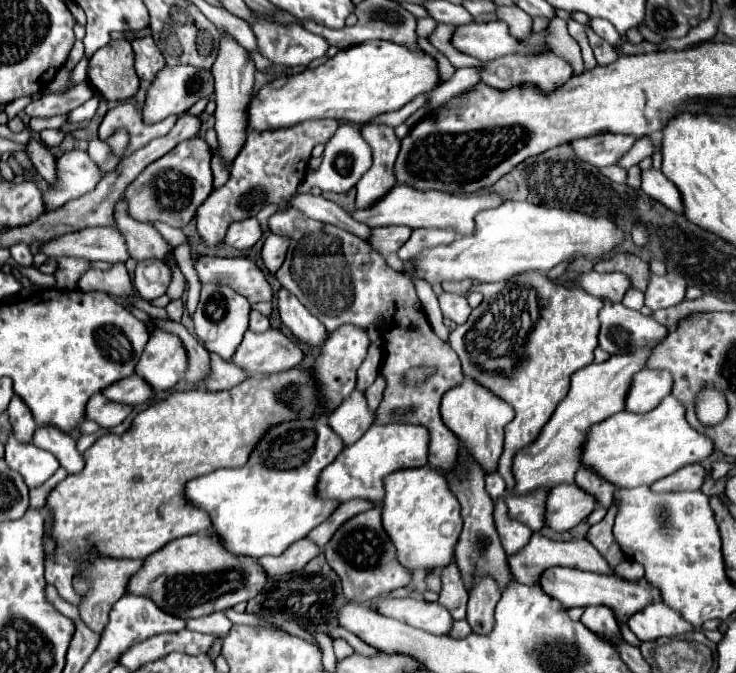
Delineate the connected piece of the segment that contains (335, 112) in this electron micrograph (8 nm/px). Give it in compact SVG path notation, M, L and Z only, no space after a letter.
M370 40L340 50L314 70L282 76L252 98L248 106L250 130L278 130L314 118L336 118L364 124L370 118L400 110L418 94L428 94L440 84L438 62L424 50L410 50L390 40Z

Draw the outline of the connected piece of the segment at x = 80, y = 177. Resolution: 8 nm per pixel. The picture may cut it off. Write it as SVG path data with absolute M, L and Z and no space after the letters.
M84 150L66 152L56 160L56 166L58 166L56 186L48 186L44 194L48 210L56 210L68 200L80 198L82 194L94 190L94 186L102 178L100 168Z

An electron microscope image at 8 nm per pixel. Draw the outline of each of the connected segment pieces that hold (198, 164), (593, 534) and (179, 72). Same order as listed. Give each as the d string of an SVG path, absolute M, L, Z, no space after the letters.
M196 136L180 142L160 160L144 168L144 172L126 188L124 202L128 204L130 216L140 222L164 222L174 228L184 228L196 214L198 206L212 192L212 170L210 170L212 150L210 144Z
M610 506L608 514L594 526L590 526L586 540L592 542L592 546L604 556L604 560L608 562L608 566L616 568L622 560L624 560L624 552L620 550L614 534L612 534L612 526L614 526L614 518L616 518L618 508Z
M166 66L164 70L160 70L160 74L156 74L146 92L146 102L142 106L144 122L160 122L170 114L186 112L194 102L212 94L214 94L214 82L210 70L200 70L194 66L174 66L174 68Z

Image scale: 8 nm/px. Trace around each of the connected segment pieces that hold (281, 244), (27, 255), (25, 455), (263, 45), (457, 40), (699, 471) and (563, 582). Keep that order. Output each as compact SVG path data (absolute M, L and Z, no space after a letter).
M270 234L264 242L264 248L262 248L262 260L266 264L266 268L270 272L276 272L286 254L288 254L288 246L290 246L290 238L288 236L280 236L280 234Z
M14 244L10 246L10 252L12 252L12 258L20 264L20 266L32 266L32 252L28 250L26 244Z
M10 436L6 444L4 460L12 470L22 474L28 488L42 486L60 468L58 460L50 452L40 450L34 444L22 444L14 436Z
M262 20L252 22L250 28L256 34L258 52L272 64L306 66L328 50L328 42L322 36L304 30L300 24L282 26Z
M484 22L484 24L464 24L460 30L454 32L452 44L462 50L464 54L470 54L478 60L494 60L502 54L544 54L550 52L550 46L546 44L548 30L532 32L530 38L518 40L510 34L508 24L498 22Z
M690 464L684 466L680 470L676 470L674 474L654 482L650 488L654 492L682 492L682 490L700 490L702 482L706 478L706 472L700 464Z
M550 568L542 574L540 578L542 590L546 594L550 594L552 598L556 598L564 608L574 608L574 606L594 606L594 604L604 604L608 608L614 610L618 622L626 624L628 618L642 610L644 606L652 604L652 602L662 602L660 598L660 590L656 590L654 586L650 586L650 582L646 578L638 580L638 582L630 582L620 578L618 574L592 574L592 572L580 572L578 568Z

